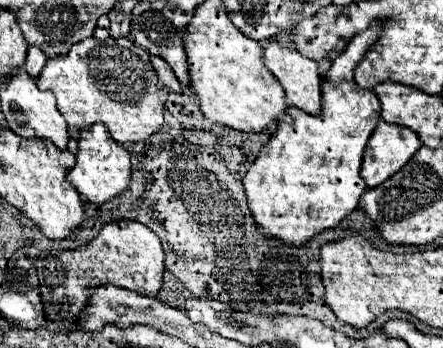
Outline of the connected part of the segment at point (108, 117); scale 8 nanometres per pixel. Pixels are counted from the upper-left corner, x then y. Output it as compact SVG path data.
M89 38L67 56L59 60L47 60L37 86L51 90L57 98L57 108L69 124L71 138L79 138L79 130L89 128L95 122L107 126L111 138L119 144L133 144L147 140L163 126L163 100L157 88L157 76L151 68L149 52L135 46L131 38Z

